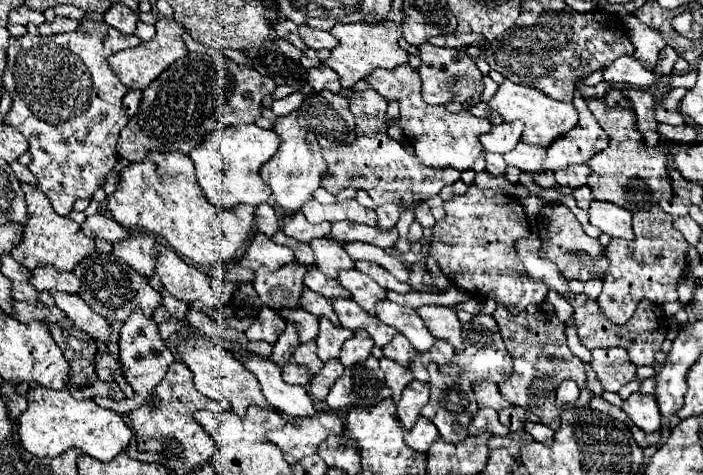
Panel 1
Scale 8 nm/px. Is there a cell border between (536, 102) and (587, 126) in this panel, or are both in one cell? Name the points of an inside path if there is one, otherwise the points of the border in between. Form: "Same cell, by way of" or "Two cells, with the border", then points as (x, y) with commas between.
Two cells, with the border (545, 148), (551, 145), (552, 141), (564, 135), (564, 133), (568, 133), (579, 121), (578, 112), (572, 102)

